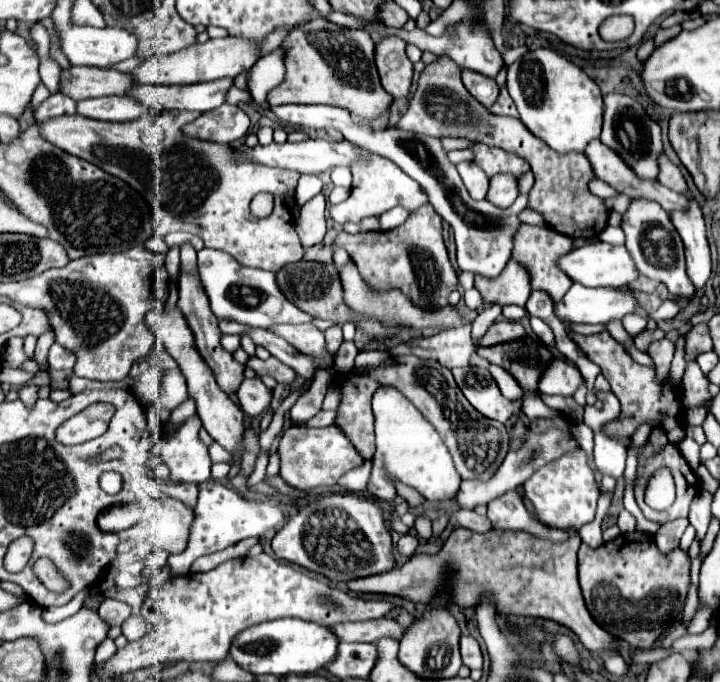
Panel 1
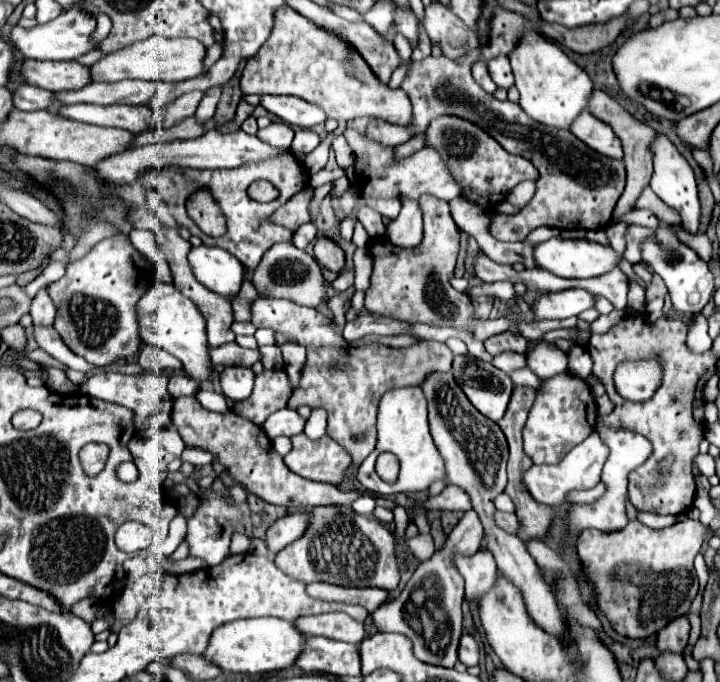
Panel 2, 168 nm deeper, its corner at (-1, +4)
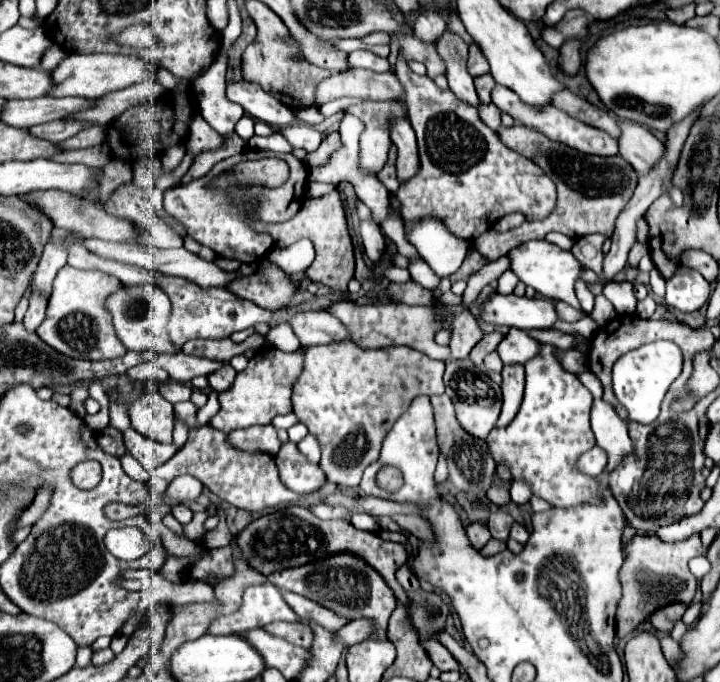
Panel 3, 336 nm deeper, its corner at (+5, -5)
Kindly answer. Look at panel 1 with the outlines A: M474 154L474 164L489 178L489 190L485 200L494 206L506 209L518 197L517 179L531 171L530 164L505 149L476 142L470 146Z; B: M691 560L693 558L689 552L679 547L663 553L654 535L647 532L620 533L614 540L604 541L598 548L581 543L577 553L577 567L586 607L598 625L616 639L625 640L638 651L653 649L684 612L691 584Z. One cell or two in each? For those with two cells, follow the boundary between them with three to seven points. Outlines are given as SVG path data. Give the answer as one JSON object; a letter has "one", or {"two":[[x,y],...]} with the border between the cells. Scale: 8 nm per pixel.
{"A":{"two":[[489,179],[494,174],[500,172],[509,173],[516,179]]},"B":"one"}

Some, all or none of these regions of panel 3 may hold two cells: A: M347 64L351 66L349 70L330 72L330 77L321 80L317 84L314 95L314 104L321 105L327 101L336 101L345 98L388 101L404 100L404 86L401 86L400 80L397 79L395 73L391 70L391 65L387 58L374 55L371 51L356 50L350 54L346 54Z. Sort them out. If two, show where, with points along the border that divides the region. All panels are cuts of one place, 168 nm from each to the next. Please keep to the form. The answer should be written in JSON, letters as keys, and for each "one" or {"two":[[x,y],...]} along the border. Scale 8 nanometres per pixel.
{"A":{"two":[[351,67],[359,66],[378,72],[392,71]]}}

